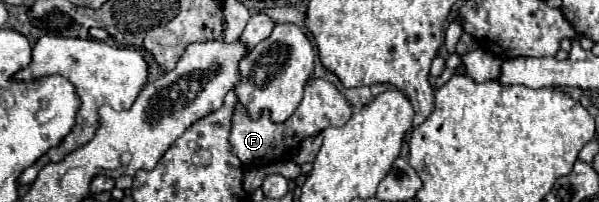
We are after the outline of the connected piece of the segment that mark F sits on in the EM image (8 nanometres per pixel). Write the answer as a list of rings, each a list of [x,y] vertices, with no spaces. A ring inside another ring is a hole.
[[[312,77],[304,85],[304,97],[298,109],[290,115],[284,123],[272,123],[270,111],[262,111],[260,119],[252,119],[248,115],[248,109],[242,103],[236,103],[234,107],[234,119],[232,119],[232,131],[230,131],[230,145],[232,153],[242,161],[242,165],[264,165],[276,159],[290,157],[296,153],[298,145],[312,137],[314,133],[324,131],[326,127],[342,127],[352,117],[352,105],[350,101],[330,83],[324,79]]]

